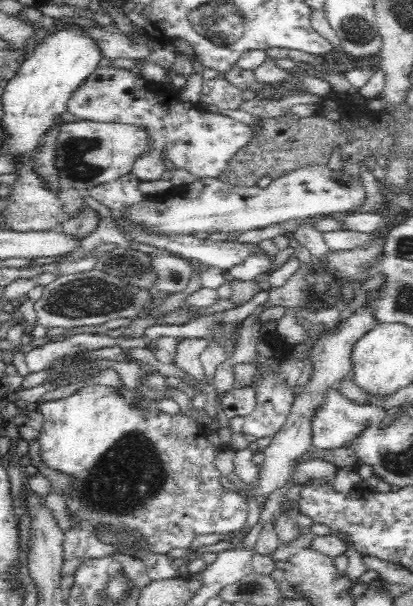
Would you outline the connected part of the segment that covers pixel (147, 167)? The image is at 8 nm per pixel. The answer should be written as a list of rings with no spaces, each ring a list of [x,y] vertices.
[[[98,67],[74,90],[74,94],[67,103],[68,112],[76,116],[77,120],[102,122],[110,124],[124,124],[133,126],[145,134],[145,151],[132,163],[131,174],[141,182],[160,179],[167,170],[162,160],[171,160],[176,168],[186,170],[199,178],[219,179],[227,170],[228,162],[242,148],[249,146],[253,138],[251,127],[244,125],[234,118],[221,116],[190,102],[183,102],[179,98],[179,91],[171,91],[163,84],[149,82],[142,76],[136,76],[126,69]]]

